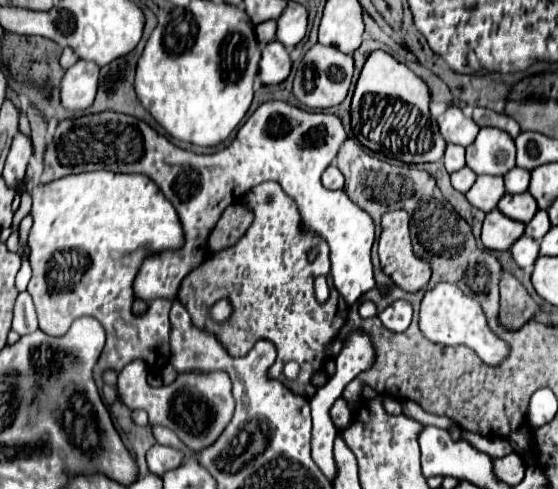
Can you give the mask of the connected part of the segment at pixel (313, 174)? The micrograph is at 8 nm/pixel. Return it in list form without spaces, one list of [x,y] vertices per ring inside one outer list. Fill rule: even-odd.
[[[267,101],[257,107],[257,111],[247,119],[247,123],[237,131],[235,139],[231,141],[229,147],[217,151],[217,153],[189,153],[177,145],[173,145],[165,135],[159,135],[155,129],[151,129],[145,121],[125,115],[125,113],[89,113],[77,119],[63,119],[55,135],[45,151],[45,169],[41,175],[41,183],[51,183],[55,179],[61,179],[65,175],[73,173],[83,173],[83,171],[119,171],[119,173],[143,173],[149,179],[153,179],[163,195],[173,203],[177,209],[181,227],[183,227],[183,237],[185,243],[179,249],[169,249],[169,251],[159,251],[151,253],[149,257],[143,259],[143,265],[139,267],[139,273],[133,281],[133,291],[139,299],[175,299],[181,281],[189,271],[193,271],[207,255],[207,237],[215,223],[219,221],[221,213],[225,211],[227,205],[233,201],[241,201],[249,189],[263,181],[279,181],[283,191],[293,197],[301,209],[303,225],[321,237],[327,239],[331,247],[331,275],[335,281],[337,291],[343,295],[343,299],[351,305],[359,301],[363,293],[375,287],[373,279],[373,265],[371,265],[371,247],[375,241],[375,223],[369,213],[359,209],[345,191],[331,191],[321,185],[321,173],[329,167],[329,163],[337,157],[339,147],[347,139],[345,127],[337,115],[329,113],[315,113],[315,111],[305,111],[295,105],[289,105],[285,101]]]

